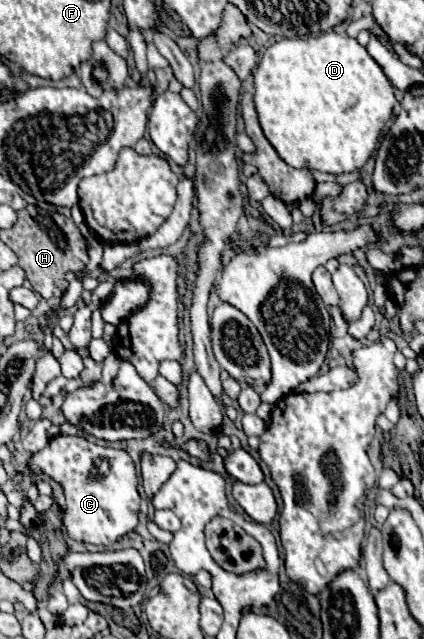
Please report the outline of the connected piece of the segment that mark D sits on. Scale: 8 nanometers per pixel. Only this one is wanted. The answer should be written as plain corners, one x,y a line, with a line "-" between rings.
326,32
272,44
254,70
254,104
264,136
286,164
342,174
366,164
396,98
384,70
358,40

